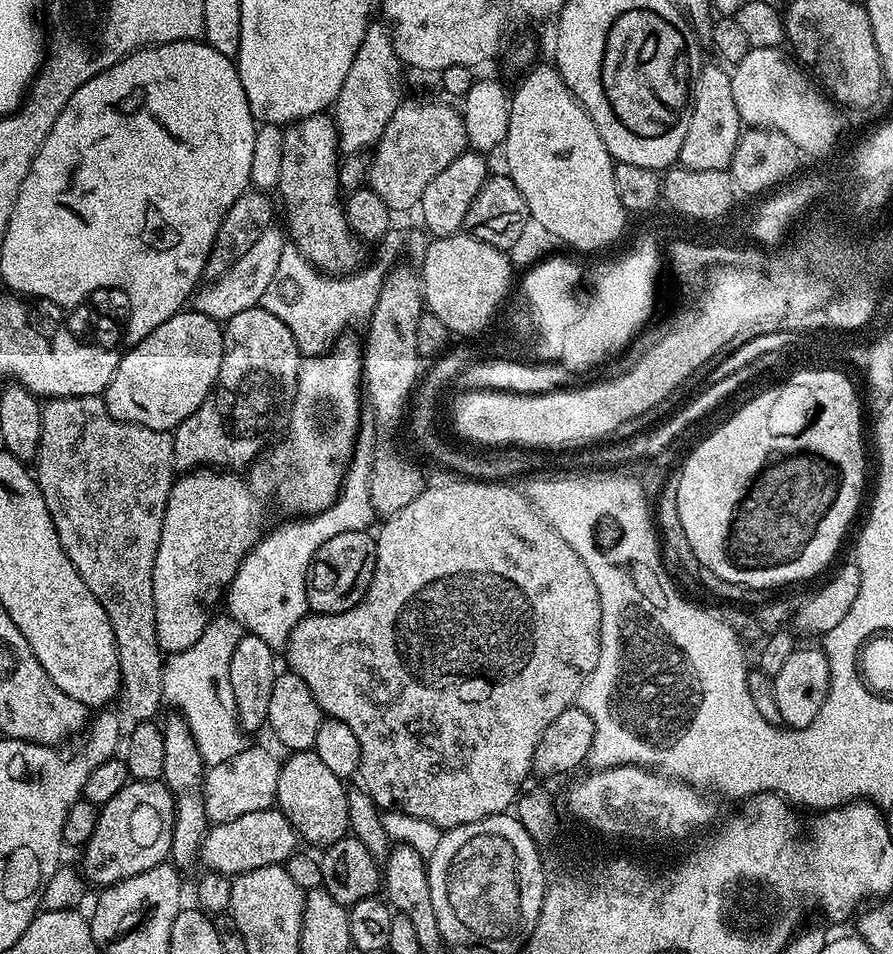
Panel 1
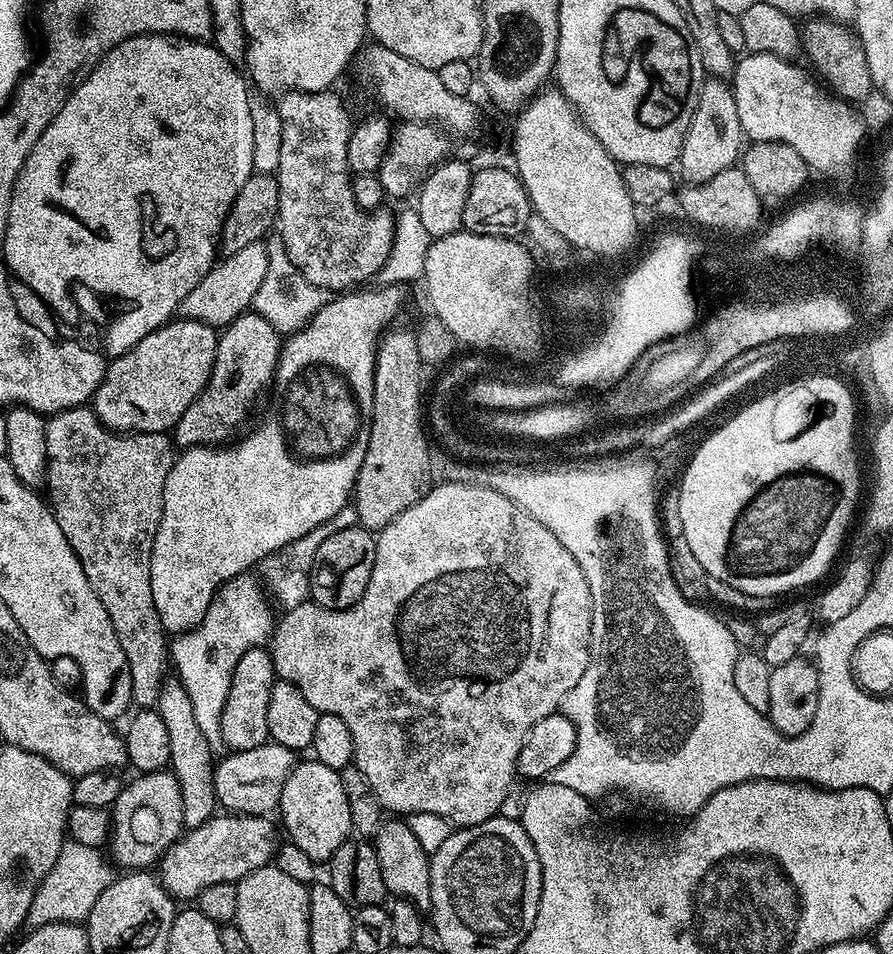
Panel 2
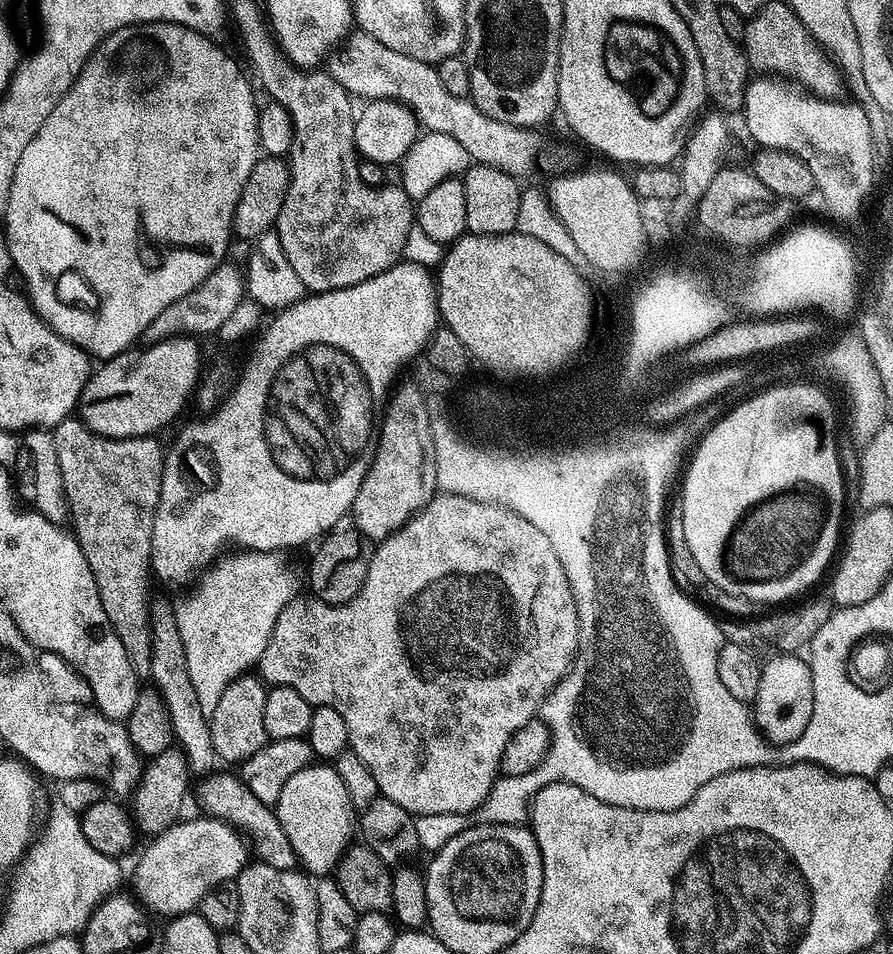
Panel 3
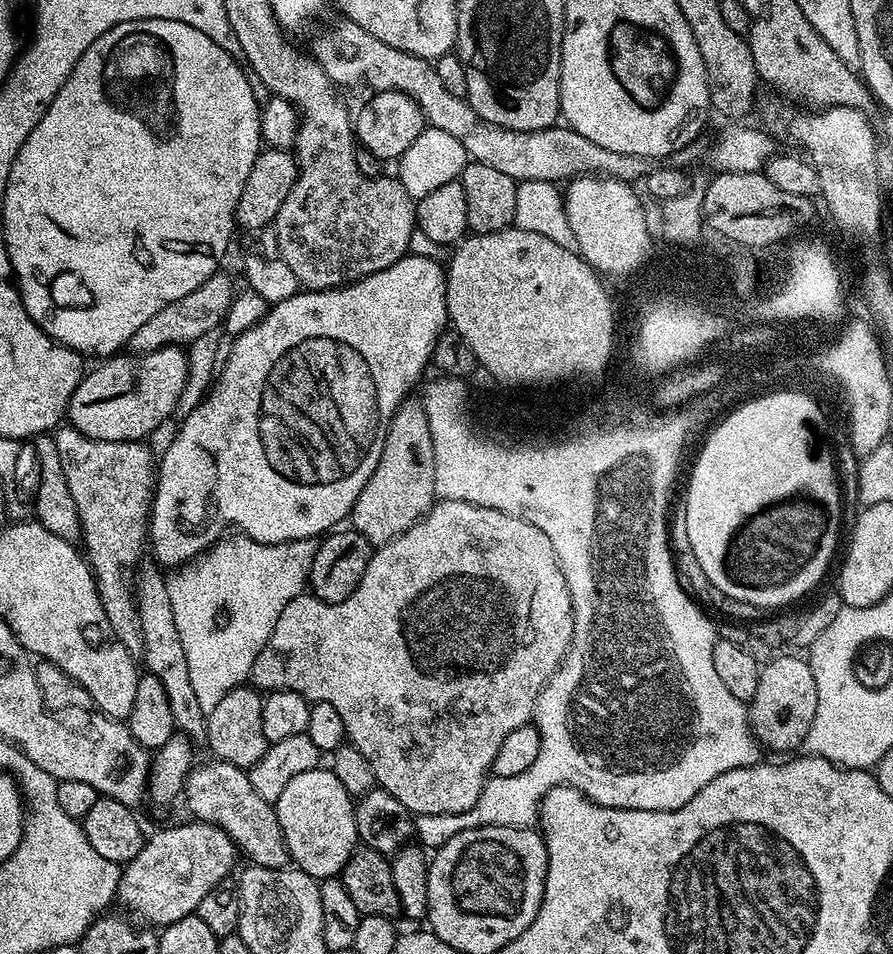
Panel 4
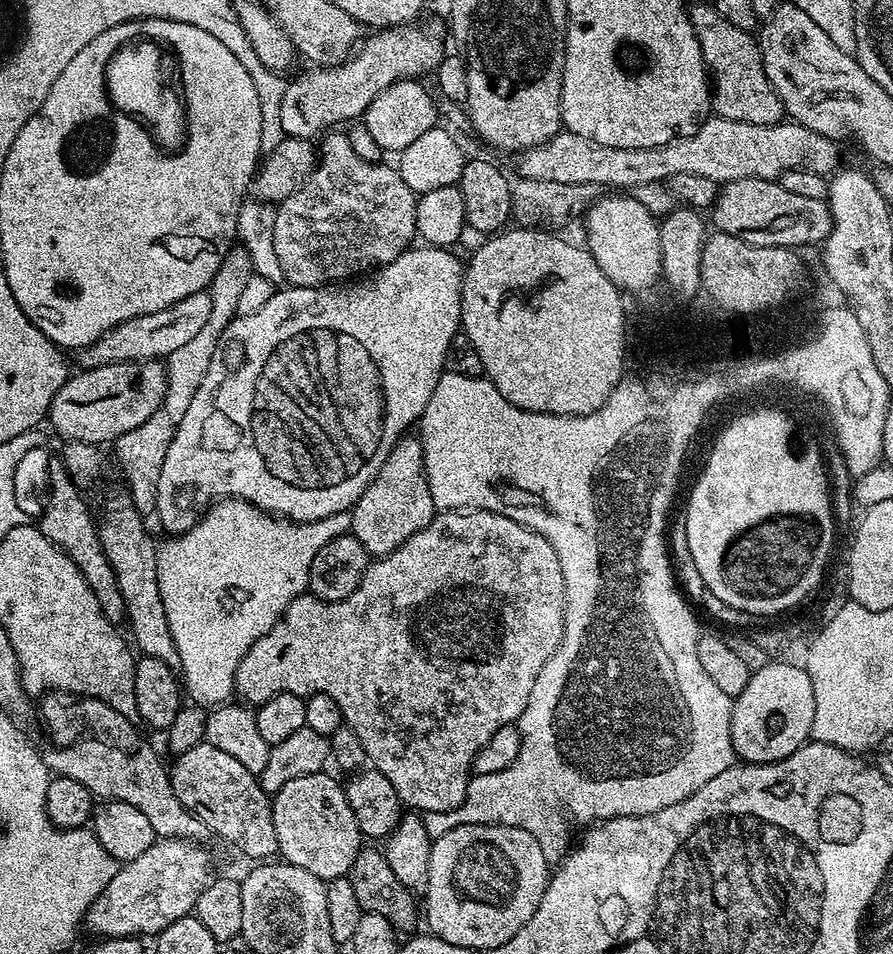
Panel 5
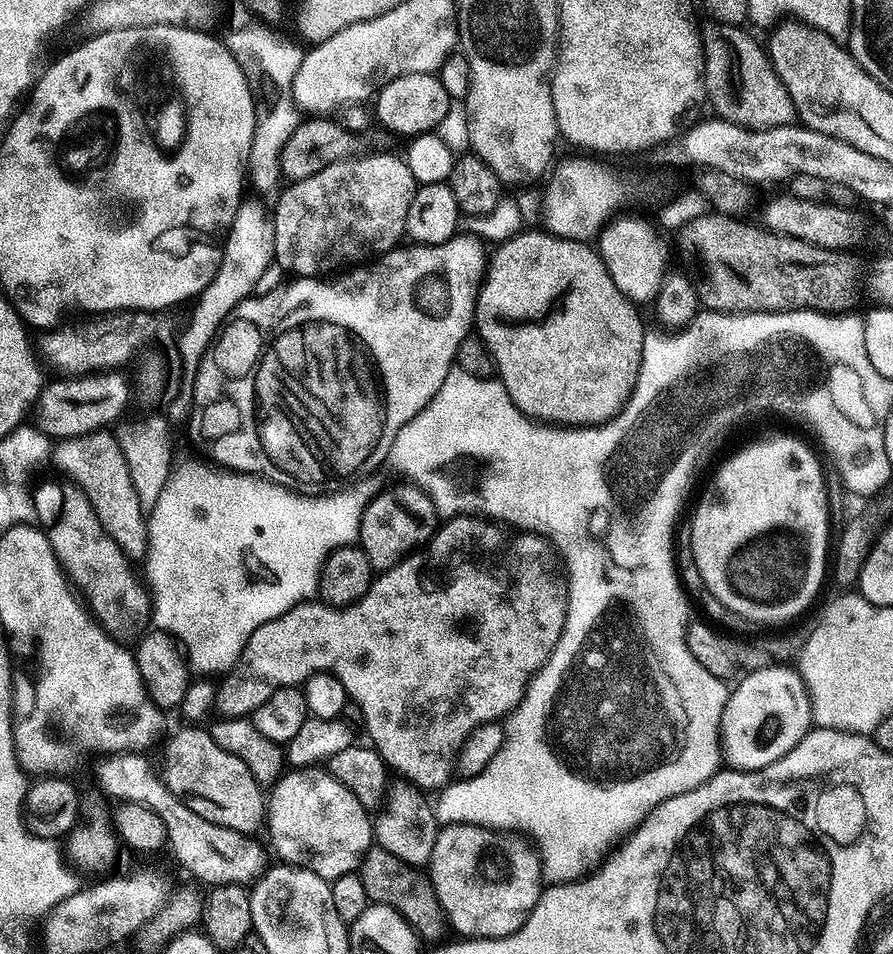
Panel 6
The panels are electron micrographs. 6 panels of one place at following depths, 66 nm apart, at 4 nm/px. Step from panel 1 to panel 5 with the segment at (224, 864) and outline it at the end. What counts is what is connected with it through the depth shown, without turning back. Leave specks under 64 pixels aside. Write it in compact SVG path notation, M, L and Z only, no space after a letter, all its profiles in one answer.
M160 838L146 854L121 863L118 874L110 878L106 890L88 907L87 927L89 924L100 938L145 938L189 915L195 909L198 894L202 894L213 875L212 860L204 847L195 840Z

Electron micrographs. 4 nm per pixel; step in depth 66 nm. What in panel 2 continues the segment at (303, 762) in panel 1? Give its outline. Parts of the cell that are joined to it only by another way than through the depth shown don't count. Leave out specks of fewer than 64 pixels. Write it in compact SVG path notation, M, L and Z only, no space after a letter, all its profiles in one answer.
M314 758L297 763L296 769L282 786L282 798L278 816L284 819L287 839L311 860L326 862L353 835L350 822L350 805L346 802L346 790L342 790L340 772L330 766L322 766Z

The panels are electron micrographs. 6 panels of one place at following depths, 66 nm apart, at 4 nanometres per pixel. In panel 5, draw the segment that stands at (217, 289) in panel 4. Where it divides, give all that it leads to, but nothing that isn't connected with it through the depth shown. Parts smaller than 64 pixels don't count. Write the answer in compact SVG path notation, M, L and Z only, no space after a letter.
M207 291L195 292L174 302L166 310L135 316L119 324L118 327L111 328L106 334L102 334L102 338L98 338L79 353L79 367L87 370L107 364L125 364L131 360L163 361L170 354L174 354L174 350L186 346L190 338L197 336L198 330L206 326L209 318L210 298Z

